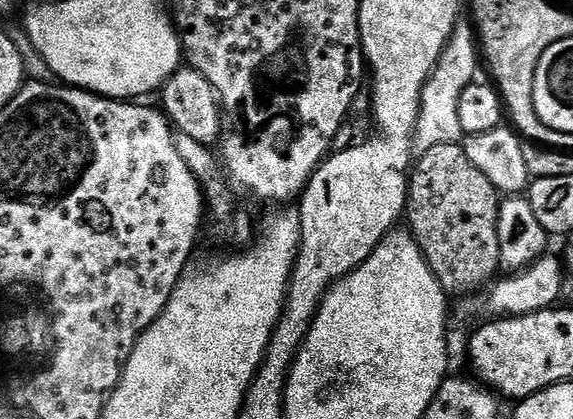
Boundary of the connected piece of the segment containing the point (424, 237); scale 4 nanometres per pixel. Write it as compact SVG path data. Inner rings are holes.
M460 143L434 145L430 153L415 160L408 181L408 206L406 223L410 234L424 254L424 260L436 274L436 279L449 296L455 297L463 291L472 291L491 284L501 274L500 246L498 245L498 213L502 196L490 185L490 180L466 157Z

